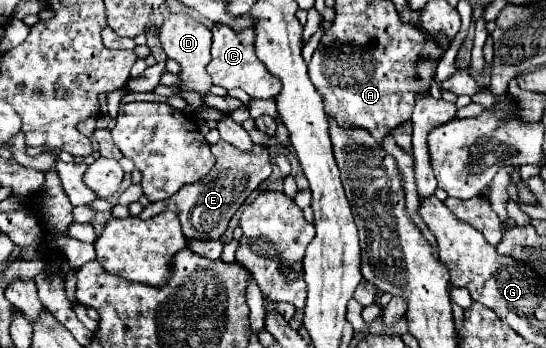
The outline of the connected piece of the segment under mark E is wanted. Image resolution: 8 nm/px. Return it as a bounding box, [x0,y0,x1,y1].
[138,141,274,239]

